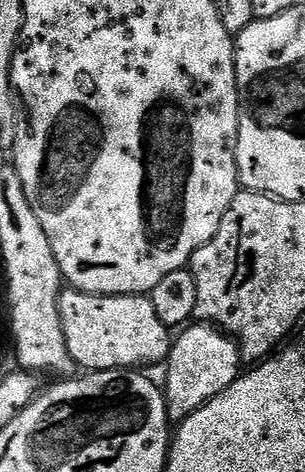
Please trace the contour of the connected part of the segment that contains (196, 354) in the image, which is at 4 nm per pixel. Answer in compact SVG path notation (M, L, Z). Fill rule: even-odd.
M195 322L184 327L178 335L174 337L171 352L165 361L167 416L172 422L181 422L201 410L201 406L217 398L217 394L229 390L229 386L233 386L241 374L239 345L226 332L209 324Z

